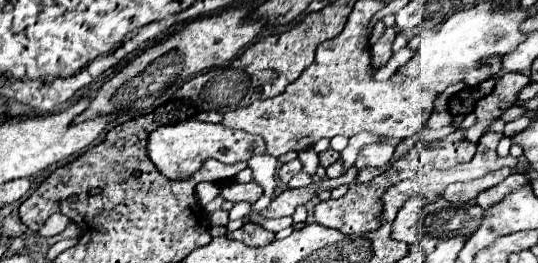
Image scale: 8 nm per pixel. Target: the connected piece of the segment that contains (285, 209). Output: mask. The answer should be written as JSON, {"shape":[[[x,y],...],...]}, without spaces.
{"shape":[[[349,168],[347,174],[339,176],[339,178],[333,178],[333,180],[323,180],[323,182],[313,182],[311,186],[305,186],[305,188],[289,188],[285,192],[281,192],[277,198],[273,198],[273,202],[261,210],[259,214],[263,214],[265,218],[283,218],[283,216],[293,216],[295,208],[301,206],[301,204],[307,204],[311,200],[311,196],[315,194],[317,188],[323,188],[323,190],[331,190],[339,184],[353,184],[357,178],[357,168]]]}

